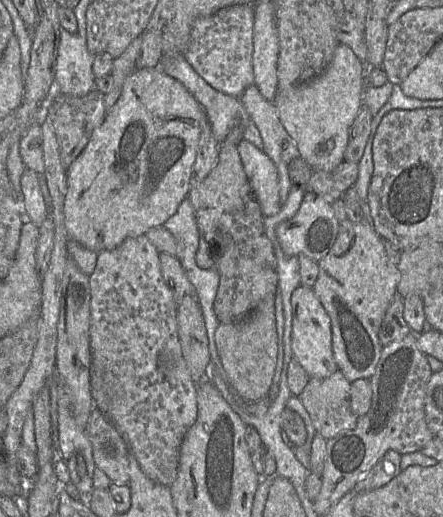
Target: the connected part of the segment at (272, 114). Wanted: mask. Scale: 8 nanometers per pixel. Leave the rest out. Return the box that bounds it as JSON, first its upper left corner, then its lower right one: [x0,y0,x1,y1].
[239,85,300,206]

